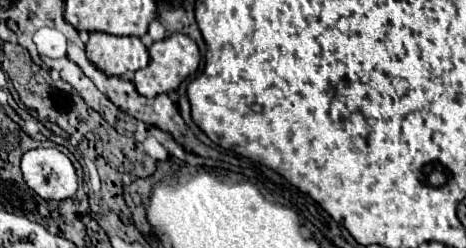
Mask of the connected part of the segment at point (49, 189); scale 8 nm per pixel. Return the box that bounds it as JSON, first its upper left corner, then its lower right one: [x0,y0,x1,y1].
[21,147,77,201]

